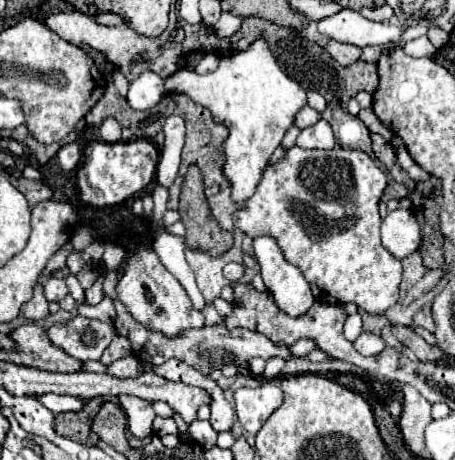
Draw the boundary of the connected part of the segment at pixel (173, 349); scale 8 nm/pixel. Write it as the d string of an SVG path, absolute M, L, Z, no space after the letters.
M109 272L105 276L105 282L103 282L103 292L107 296L111 296L115 300L115 308L117 308L117 318L115 318L115 328L117 328L117 334L129 338L131 342L131 350L133 350L133 356L139 358L141 362L149 362L149 364L155 364L155 366L161 366L165 364L167 360L171 358L177 358L189 366L193 366L195 370L199 370L201 374L209 374L217 368L221 368L223 364L235 364L235 366L241 366L253 358L263 358L263 360L269 360L269 358L283 358L283 360L289 360L293 358L289 346L281 346L281 344L275 344L271 342L269 338L265 338L263 334L257 334L253 330L245 330L245 328L233 328L233 330L227 330L223 324L219 326L211 326L211 328L199 328L199 330L187 330L183 336L179 338L165 338L163 334L157 334L157 332L151 332L147 330L143 324L135 322L131 318L131 314L127 312L127 308L123 306L121 300L117 300L117 294L115 294L115 286L117 286L117 272Z

